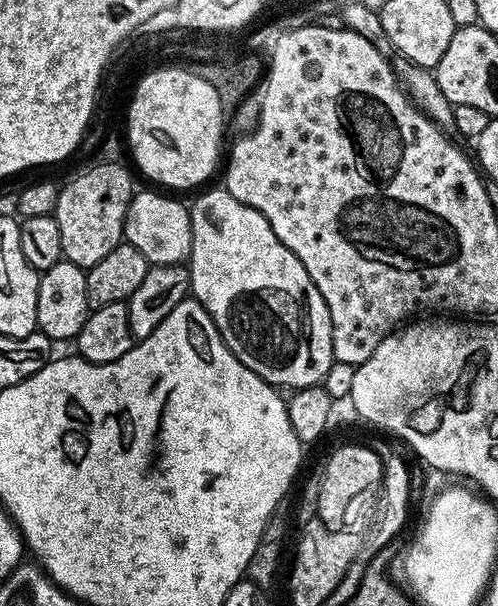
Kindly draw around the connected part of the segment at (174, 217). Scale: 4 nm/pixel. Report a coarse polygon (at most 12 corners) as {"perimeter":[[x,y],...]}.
{"perimeter":[[135,192],[122,236],[150,265],[181,265],[192,247],[190,210]]}

